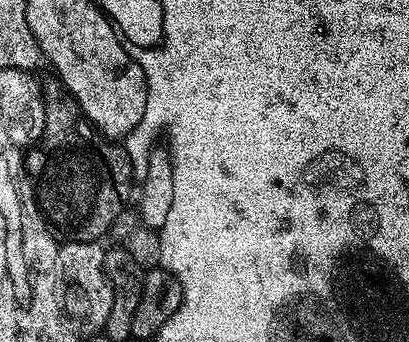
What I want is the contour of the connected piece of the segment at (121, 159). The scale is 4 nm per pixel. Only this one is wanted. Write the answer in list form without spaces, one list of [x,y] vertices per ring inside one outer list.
[[[45,80],[42,88],[46,111],[44,130],[38,144],[27,150],[28,157],[26,153],[26,173],[32,176],[36,188],[34,200],[41,214],[57,230],[60,228],[65,238],[99,242],[122,210],[120,193],[131,189],[133,192],[134,163],[119,144],[107,143],[101,137],[61,81]]]

